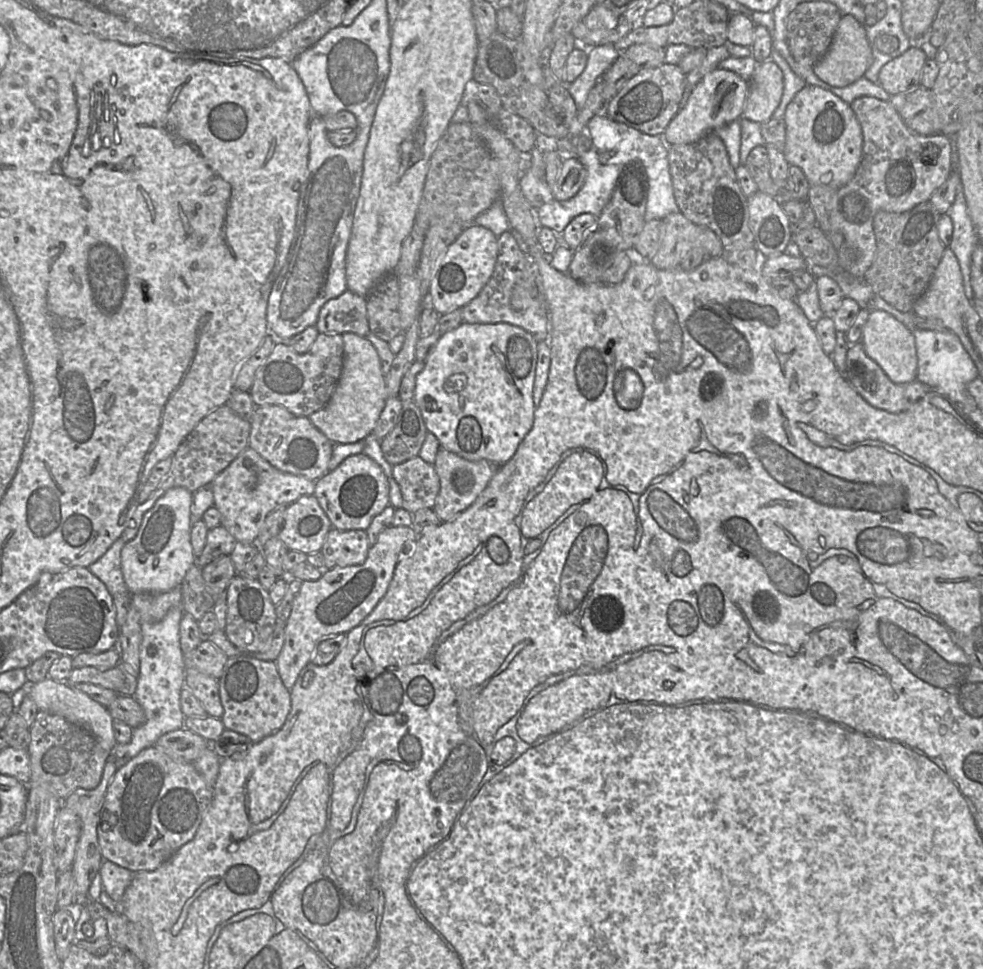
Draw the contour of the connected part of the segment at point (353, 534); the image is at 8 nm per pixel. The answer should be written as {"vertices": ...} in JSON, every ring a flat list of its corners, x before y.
{"vertices":[[332,528,320,550,324,558,324,569,363,564,370,546,365,530]]}

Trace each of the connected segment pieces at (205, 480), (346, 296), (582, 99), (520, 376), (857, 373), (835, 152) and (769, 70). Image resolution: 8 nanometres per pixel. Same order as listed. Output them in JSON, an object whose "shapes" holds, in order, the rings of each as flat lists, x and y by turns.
{"shapes":[[[223,405,205,416,183,440,175,453,151,470,139,494,137,506,128,523,130,527,122,533,121,539,128,543,137,534,143,514,169,489,182,487,194,493,210,486,214,478,248,447,250,423,227,405]],[[346,290,322,306,315,327,320,334,354,333,368,339,378,352,382,372,385,376,388,374,396,354,391,351,389,342,371,332,366,298]],[[598,45,589,49,587,55,583,72,573,82,565,83,579,109,584,107,590,90,621,54,611,45]],[[463,322,456,329,442,334,435,346,431,349,431,352,426,357,423,369,416,376,414,403,420,409,429,433,435,435,439,440,440,447,449,452,455,453,466,460,487,460,497,466,501,466,507,463,514,456,519,445,533,426,534,414,537,408,537,405,533,400,537,362,538,342,524,329,508,323,470,324]],[[860,342,851,344,847,350,845,378,867,403,890,413,900,413,909,409,914,403,931,392,928,385,918,380,909,383,891,381,883,369,866,354]],[[806,86,786,106,783,114,786,139,782,153,791,166,800,168,811,185,838,189,854,176,863,154,863,134,850,104,824,89]],[[773,61,758,63,749,79,741,117,759,124,773,118,783,95,783,72]]]}

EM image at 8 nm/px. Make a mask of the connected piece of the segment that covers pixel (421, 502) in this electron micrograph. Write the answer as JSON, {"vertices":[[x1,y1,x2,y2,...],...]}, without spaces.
{"vertices":[[416,456,394,465,392,473,399,485,405,510,413,514,421,509,433,509,440,489,433,464]]}

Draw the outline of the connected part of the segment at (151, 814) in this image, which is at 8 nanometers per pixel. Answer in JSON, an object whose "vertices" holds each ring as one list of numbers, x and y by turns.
{"vertices":[[156,745,119,767,109,783,97,837,103,859,132,872,152,871,195,836,213,789,193,763,179,761]]}

